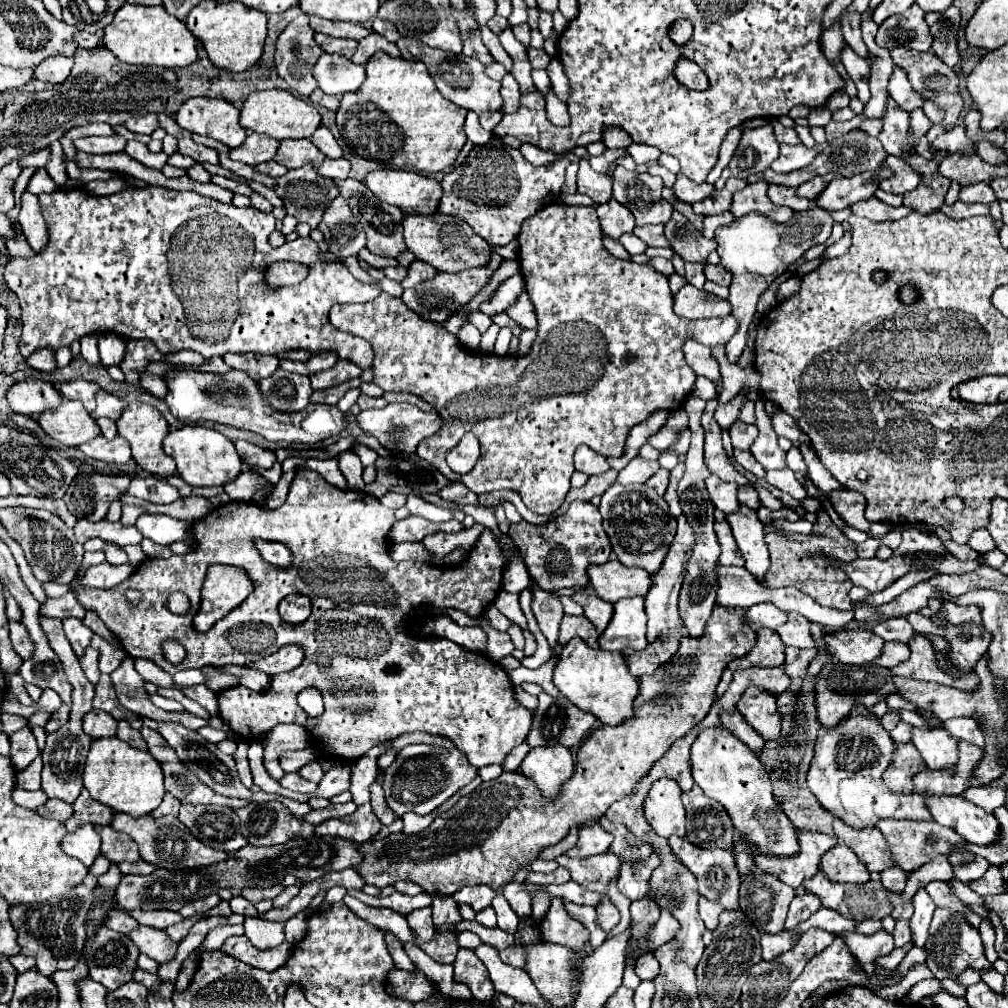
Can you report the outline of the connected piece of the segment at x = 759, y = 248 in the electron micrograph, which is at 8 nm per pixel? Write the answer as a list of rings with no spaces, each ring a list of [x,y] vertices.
[[[811,205],[805,211],[793,213],[793,217],[787,223],[775,223],[765,215],[749,213],[716,230],[715,240],[718,242],[717,253],[721,258],[720,263],[727,271],[733,273],[727,301],[731,303],[731,315],[737,317],[739,323],[737,333],[727,343],[727,357],[731,363],[737,363],[741,357],[747,329],[757,311],[757,301],[761,293],[779,275],[783,275],[787,267],[795,263],[805,251],[809,251],[813,245],[827,243],[827,239],[831,237],[831,227],[833,227],[831,213],[817,205]]]

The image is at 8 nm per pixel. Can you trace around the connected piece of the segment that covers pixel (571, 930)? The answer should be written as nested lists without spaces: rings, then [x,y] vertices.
[[[561,899],[551,901],[549,913],[541,921],[539,931],[545,941],[563,945],[567,949],[581,949],[589,941],[589,931],[573,917],[569,917]]]

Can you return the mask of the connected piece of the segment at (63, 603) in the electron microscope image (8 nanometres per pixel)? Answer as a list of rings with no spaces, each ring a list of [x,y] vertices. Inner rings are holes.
[[[69,591],[69,593],[65,593],[59,599],[47,599],[41,605],[41,615],[53,617],[53,619],[67,619],[67,617],[83,619],[85,617],[85,609],[81,607],[81,603],[77,603],[73,591]]]

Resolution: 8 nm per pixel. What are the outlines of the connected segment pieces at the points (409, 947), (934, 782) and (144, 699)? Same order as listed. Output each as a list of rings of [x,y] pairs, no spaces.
[[[405,944],[404,949],[411,957],[411,961],[433,981],[435,989],[445,996],[449,996],[456,1000],[471,1000],[473,999],[471,991],[467,985],[455,983],[453,981],[453,967],[451,965],[441,965],[435,959],[431,959],[429,955],[425,955],[419,945]]]
[[[959,741],[959,761],[957,761],[957,765],[951,771],[923,769],[921,773],[917,773],[917,777],[913,777],[915,793],[959,795],[965,789],[969,789],[969,779],[971,779],[975,767],[979,765],[981,757],[975,757],[973,747],[971,747],[969,753],[965,753],[963,751],[965,747],[971,747],[971,745]]]
[[[127,657],[119,669],[115,669],[111,673],[111,681],[115,685],[115,691],[117,691],[117,699],[119,703],[141,715],[141,717],[151,717],[155,721],[173,721],[173,723],[181,723],[185,725],[187,729],[195,729],[195,727],[203,727],[207,725],[207,719],[201,719],[201,717],[195,717],[191,713],[167,713],[167,711],[161,711],[157,709],[151,701],[149,701],[149,693],[145,691],[143,687],[143,679],[141,675],[135,671],[133,667],[133,659]]]

